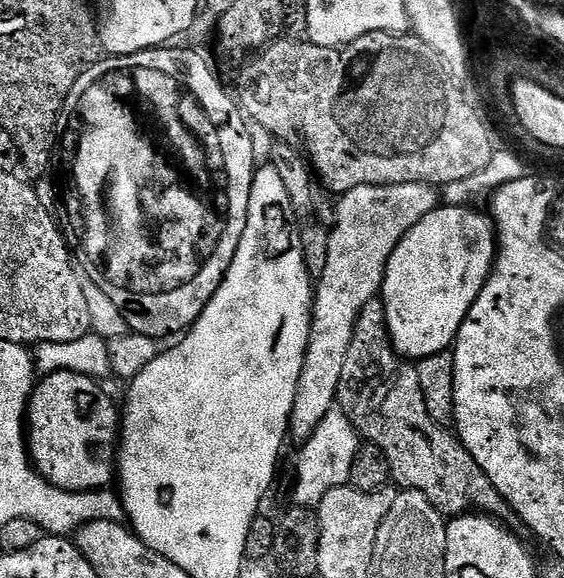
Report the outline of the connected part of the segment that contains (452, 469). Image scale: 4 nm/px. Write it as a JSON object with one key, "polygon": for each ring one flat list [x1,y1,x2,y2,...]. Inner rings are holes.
{"polygon":[[384,301,368,302,359,316,339,394,362,439,376,444,387,456,389,473,398,487,423,492,442,511,454,510,457,516,466,513,469,493,482,477,481,469,456,433,427,412,416,365,393,349]]}

